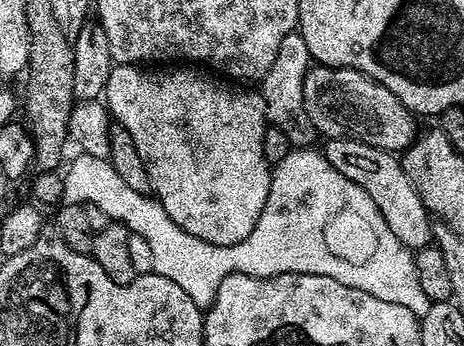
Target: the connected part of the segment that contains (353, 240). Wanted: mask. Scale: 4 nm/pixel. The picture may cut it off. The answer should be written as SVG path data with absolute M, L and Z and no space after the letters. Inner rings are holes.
M291 149L280 163L274 164L269 185L269 197L265 197L265 209L261 209L261 217L257 217L257 225L253 225L253 233L245 237L245 241L237 241L237 245L213 245L209 241L201 241L201 237L193 237L193 233L185 233L181 225L160 205L158 199L151 195L142 195L129 189L125 180L113 169L110 159L93 157L84 153L77 154L71 164L66 164L67 171L63 177L63 203L93 205L101 209L113 221L124 223L132 235L145 237L145 242L153 252L153 272L161 277L169 277L193 297L200 309L210 307L217 297L217 289L227 275L256 275L264 279L267 275L284 275L290 271L297 273L313 273L321 277L333 277L333 281L341 281L341 285L349 285L353 289L361 289L361 293L369 293L369 297L377 297L381 301L393 301L393 305L405 305L414 315L423 316L430 308L432 301L421 289L415 255L410 247L401 245L397 237L385 225L385 217L373 205L373 197L361 189L361 185L353 185L349 177L337 173L319 149Z

